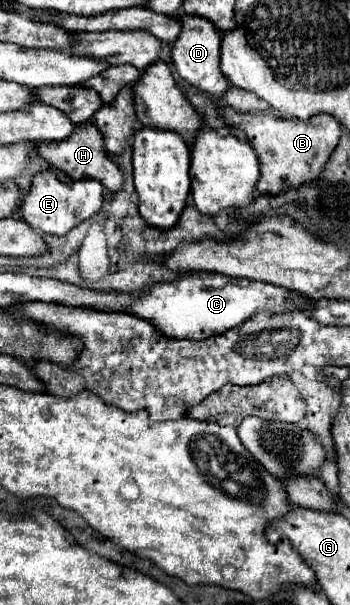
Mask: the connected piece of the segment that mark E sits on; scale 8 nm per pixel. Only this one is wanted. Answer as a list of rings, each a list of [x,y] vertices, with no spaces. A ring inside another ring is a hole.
[[[50,167],[32,177],[28,195],[22,195],[18,213],[36,231],[50,235],[64,235],[86,217],[100,211],[104,203],[104,187],[100,181],[76,181],[64,171]]]

